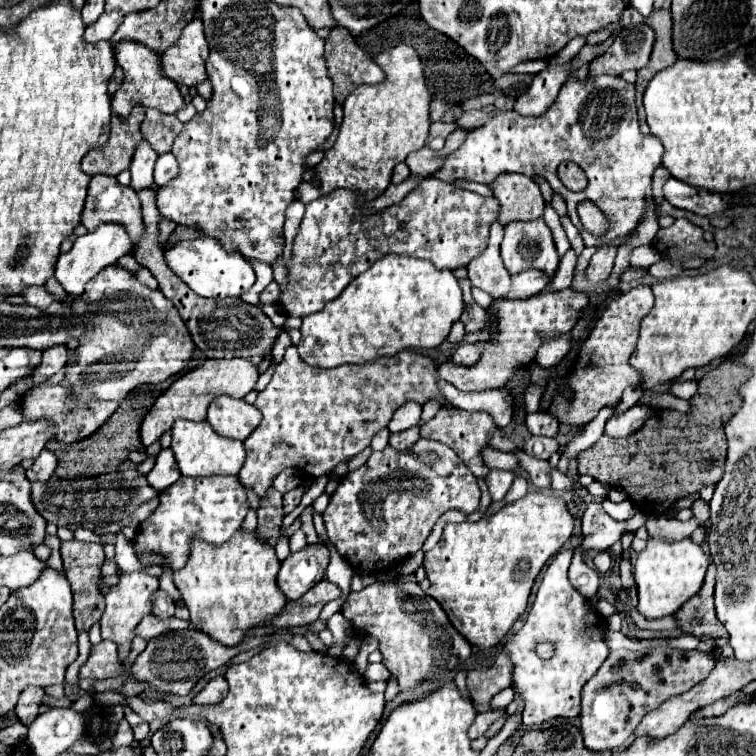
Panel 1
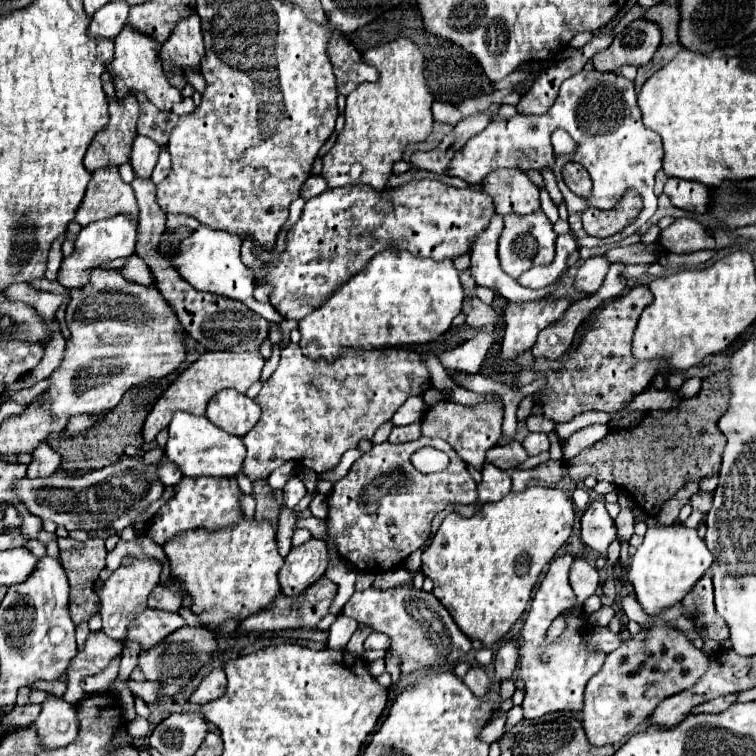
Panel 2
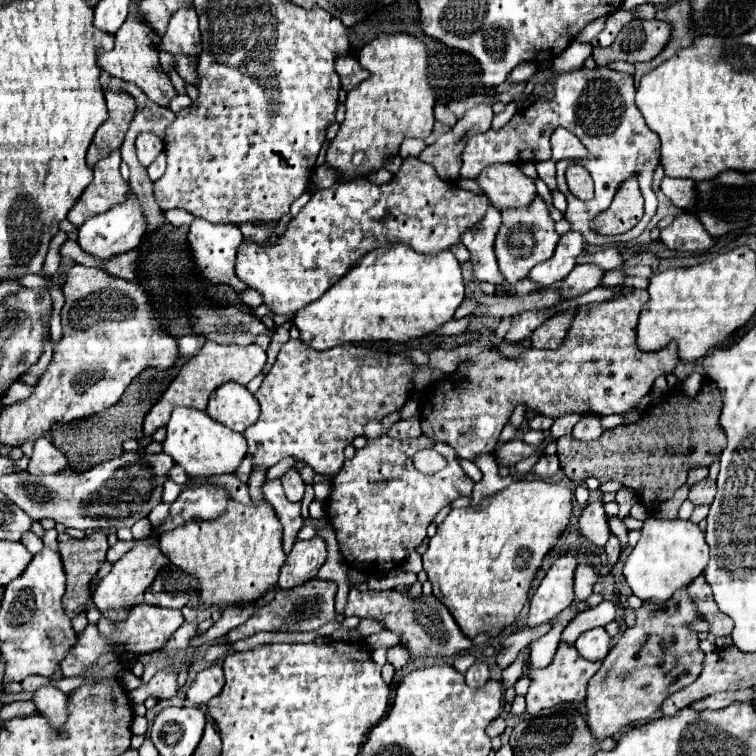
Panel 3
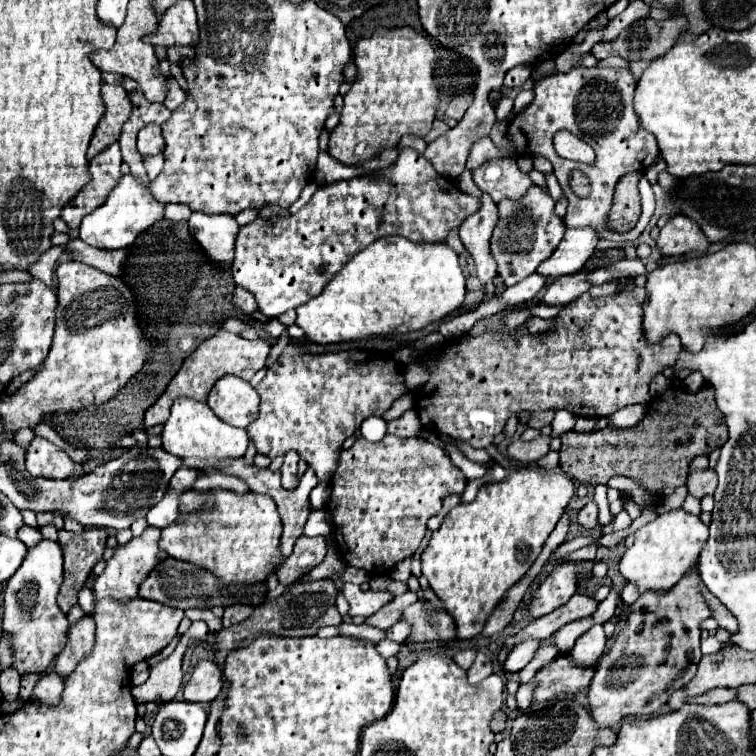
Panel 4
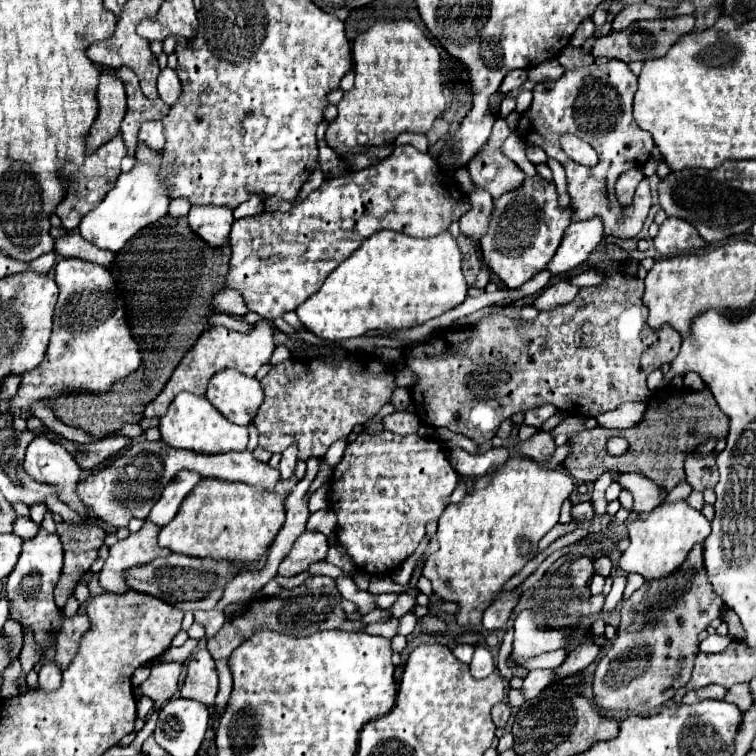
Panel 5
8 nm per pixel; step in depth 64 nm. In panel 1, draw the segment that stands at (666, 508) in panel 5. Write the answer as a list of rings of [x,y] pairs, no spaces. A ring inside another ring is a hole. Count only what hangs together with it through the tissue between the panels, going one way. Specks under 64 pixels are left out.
[[[648,536],[646,548],[632,564],[632,576],[638,588],[638,610],[644,618],[662,618],[674,614],[690,596],[694,596],[702,582],[710,556],[692,538],[668,542],[658,536]]]

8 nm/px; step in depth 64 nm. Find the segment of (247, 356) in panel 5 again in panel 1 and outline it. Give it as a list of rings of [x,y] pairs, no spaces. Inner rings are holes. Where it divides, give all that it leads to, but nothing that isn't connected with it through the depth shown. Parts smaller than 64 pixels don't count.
[[[206,358],[202,366],[188,370],[184,376],[180,376],[150,408],[148,416],[142,422],[140,438],[144,446],[150,446],[156,442],[166,430],[172,428],[176,418],[188,418],[188,420],[204,420],[206,408],[212,402],[212,398],[220,394],[232,394],[236,398],[244,398],[258,382],[258,366],[252,360],[246,358],[222,358],[222,360],[210,360]]]

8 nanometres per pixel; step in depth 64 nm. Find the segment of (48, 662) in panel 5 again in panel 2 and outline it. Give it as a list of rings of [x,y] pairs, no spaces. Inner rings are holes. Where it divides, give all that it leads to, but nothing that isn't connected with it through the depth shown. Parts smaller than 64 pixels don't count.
[[[46,694],[42,702],[42,712],[34,720],[40,734],[40,742],[46,748],[60,748],[76,738],[76,712],[74,706],[56,694]]]

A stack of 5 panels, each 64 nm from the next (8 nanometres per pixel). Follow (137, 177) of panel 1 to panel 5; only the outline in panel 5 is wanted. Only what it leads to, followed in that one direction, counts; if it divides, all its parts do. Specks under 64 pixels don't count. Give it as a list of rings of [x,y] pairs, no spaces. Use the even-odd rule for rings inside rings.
[[[144,122],[140,126],[140,132],[138,132],[138,140],[142,140],[144,144],[148,144],[152,150],[160,150],[164,148],[164,126],[162,122]]]

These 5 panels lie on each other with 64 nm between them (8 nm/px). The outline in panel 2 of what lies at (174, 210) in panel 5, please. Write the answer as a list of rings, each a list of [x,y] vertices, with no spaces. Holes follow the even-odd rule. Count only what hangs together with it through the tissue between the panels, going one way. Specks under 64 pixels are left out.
[[[170,214],[168,220],[166,220],[166,226],[168,228],[178,228],[178,226],[190,226],[192,230],[198,226],[198,222],[192,218],[192,216],[184,216],[184,214]]]

